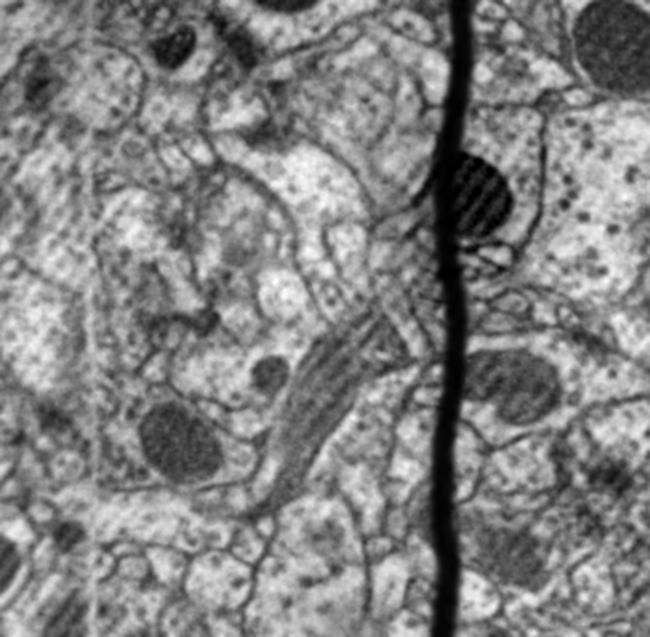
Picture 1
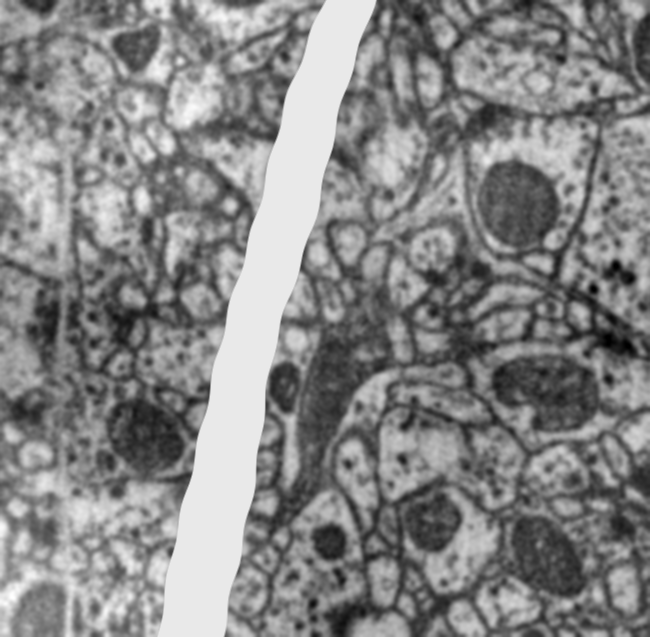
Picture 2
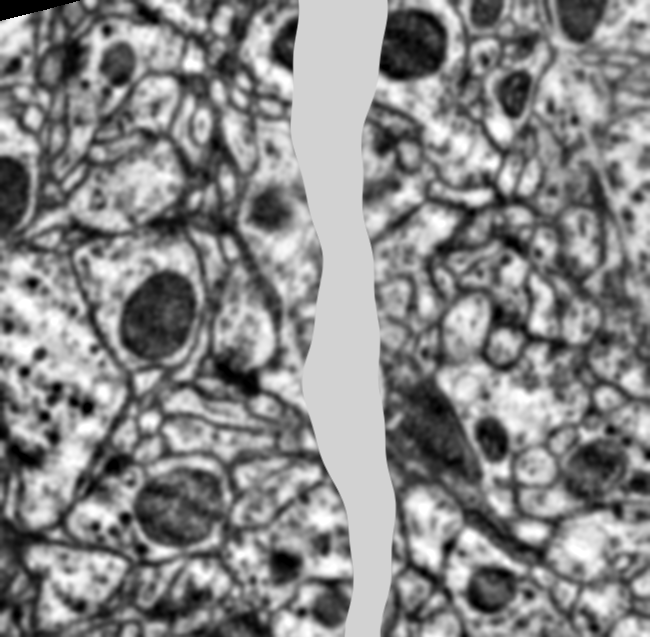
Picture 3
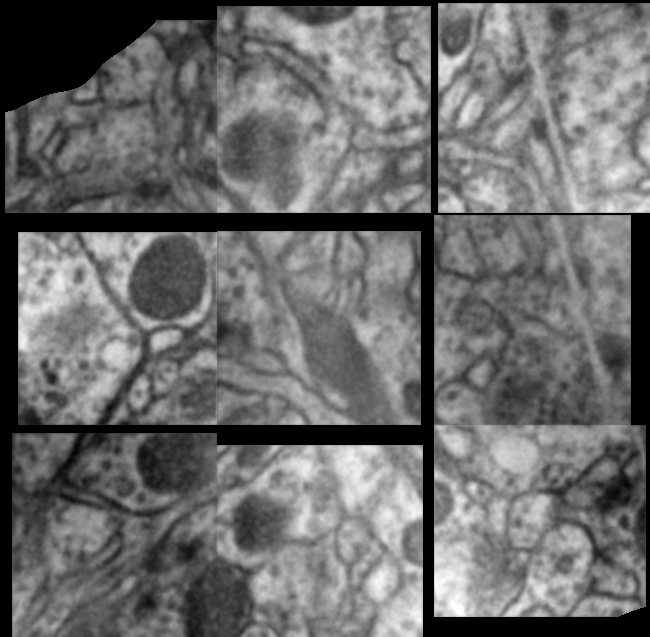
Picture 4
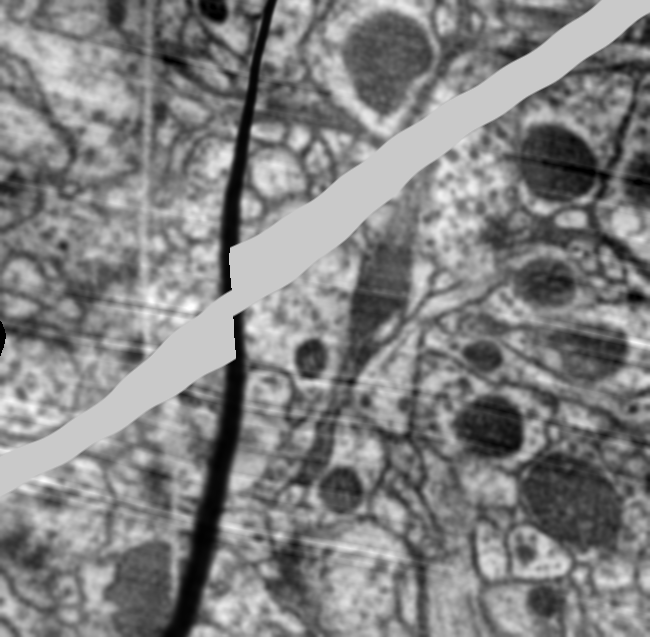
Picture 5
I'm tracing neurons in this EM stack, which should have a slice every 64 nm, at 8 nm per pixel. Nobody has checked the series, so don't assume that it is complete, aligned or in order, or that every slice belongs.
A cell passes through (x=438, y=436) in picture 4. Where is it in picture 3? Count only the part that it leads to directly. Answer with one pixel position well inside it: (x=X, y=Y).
(x=529, y=533)

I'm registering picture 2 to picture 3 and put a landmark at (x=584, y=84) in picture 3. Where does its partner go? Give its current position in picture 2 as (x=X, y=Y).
(x=52, y=66)

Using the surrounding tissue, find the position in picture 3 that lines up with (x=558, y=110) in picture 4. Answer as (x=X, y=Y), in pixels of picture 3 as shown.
(x=614, y=178)

